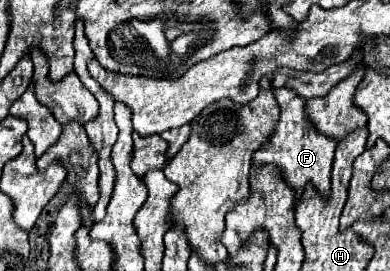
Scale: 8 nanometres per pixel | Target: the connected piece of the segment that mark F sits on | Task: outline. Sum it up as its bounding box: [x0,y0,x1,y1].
[253,87,337,197]

